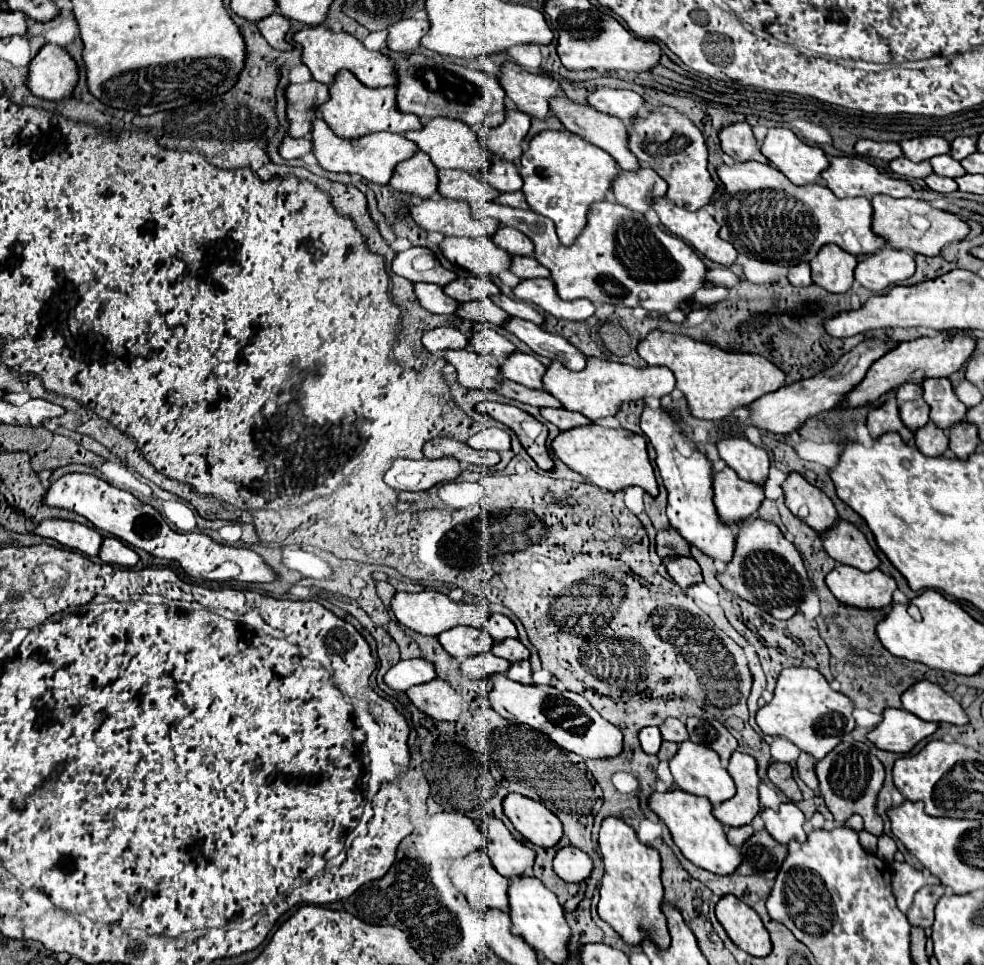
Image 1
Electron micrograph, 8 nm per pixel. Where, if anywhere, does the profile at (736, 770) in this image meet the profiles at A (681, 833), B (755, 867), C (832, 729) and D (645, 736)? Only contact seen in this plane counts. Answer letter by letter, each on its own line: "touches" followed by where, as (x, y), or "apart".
A: touches (716, 818)
B: touches (737, 826)
C: apart
D: apart

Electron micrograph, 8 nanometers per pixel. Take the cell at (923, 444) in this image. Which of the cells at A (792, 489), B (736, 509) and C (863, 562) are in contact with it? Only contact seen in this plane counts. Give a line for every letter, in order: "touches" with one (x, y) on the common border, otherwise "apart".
A: apart
B: apart
C: apart

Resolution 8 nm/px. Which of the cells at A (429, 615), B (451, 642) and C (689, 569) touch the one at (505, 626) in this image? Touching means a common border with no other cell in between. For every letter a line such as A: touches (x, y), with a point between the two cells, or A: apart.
A: touches (487, 620)
B: touches (489, 634)
C: apart

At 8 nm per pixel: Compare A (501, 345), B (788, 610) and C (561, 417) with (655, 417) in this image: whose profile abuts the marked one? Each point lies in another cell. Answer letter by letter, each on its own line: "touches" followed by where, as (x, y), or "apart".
A: apart
B: touches (733, 550)
C: apart

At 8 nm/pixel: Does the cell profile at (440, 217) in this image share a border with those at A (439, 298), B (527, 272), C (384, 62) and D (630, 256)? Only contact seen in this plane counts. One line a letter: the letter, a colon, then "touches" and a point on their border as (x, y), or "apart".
A: apart
B: apart
C: apart
D: touches (484, 217)

